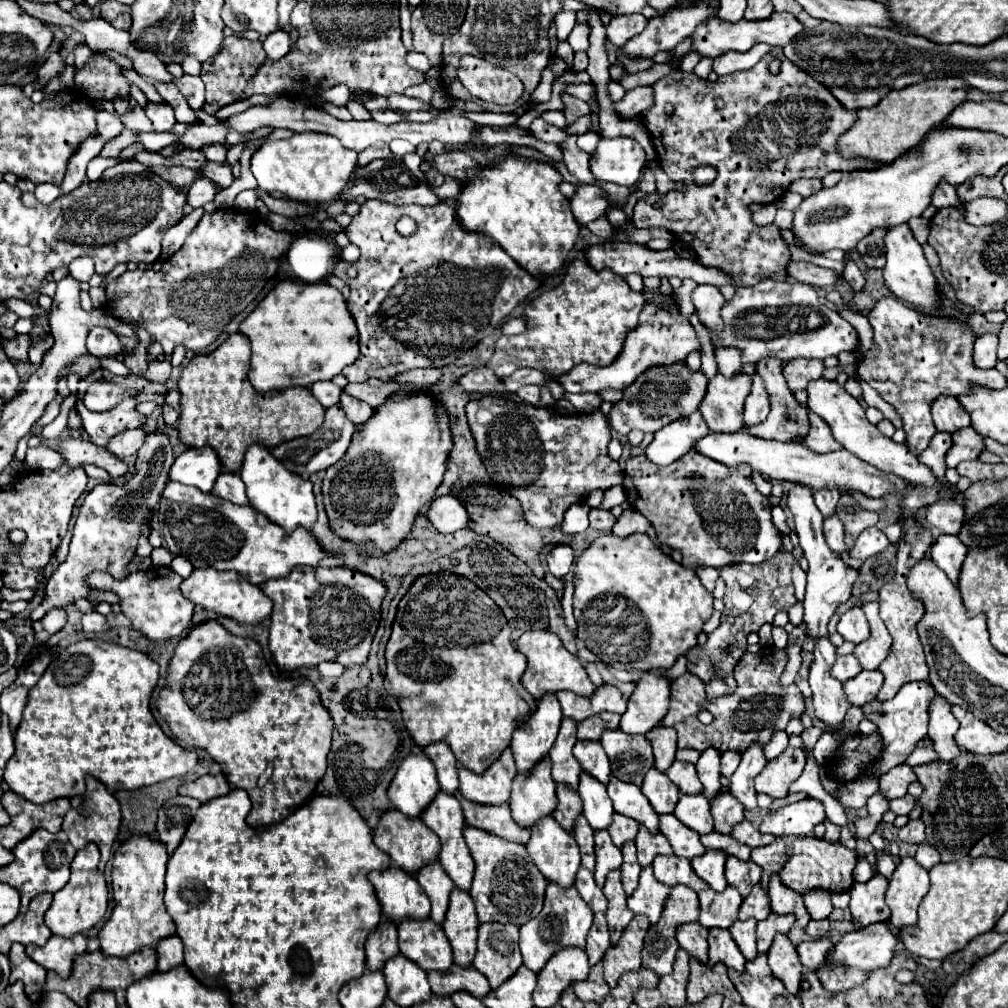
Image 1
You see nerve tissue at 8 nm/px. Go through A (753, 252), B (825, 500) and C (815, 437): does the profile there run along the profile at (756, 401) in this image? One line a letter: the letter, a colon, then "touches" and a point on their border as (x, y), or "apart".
A: apart
B: apart
C: apart

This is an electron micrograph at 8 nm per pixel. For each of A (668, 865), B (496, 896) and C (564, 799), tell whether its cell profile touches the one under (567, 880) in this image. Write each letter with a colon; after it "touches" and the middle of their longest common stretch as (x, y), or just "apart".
A: apart
B: touches (535, 866)
C: touches (562, 826)

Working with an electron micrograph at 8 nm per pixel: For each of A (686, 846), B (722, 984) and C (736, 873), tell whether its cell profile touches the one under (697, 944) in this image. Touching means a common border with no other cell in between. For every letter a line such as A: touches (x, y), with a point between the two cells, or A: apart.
A: apart
B: touches (699, 961)
C: apart

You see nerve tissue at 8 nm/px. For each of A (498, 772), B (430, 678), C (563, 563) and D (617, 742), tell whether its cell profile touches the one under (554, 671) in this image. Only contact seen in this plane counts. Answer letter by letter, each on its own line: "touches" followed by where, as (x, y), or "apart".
A: apart
B: touches (523, 673)
C: apart
D: apart

